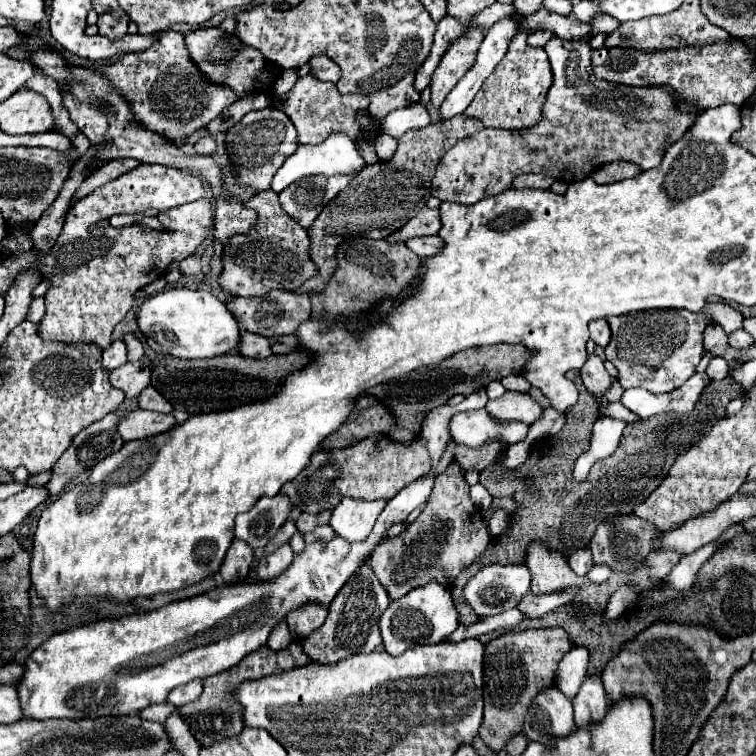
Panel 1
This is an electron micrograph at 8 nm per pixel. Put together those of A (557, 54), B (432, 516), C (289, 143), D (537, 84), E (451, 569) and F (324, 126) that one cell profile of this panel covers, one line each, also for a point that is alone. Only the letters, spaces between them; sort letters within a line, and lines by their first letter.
A
B E
C
D
F

